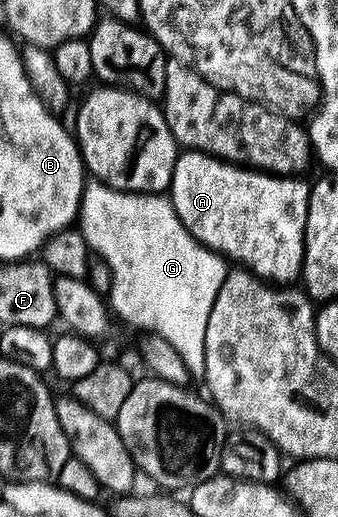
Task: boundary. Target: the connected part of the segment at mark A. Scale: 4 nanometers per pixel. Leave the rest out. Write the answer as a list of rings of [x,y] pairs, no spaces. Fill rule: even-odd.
[[[199,150],[179,153],[168,197],[176,216],[197,241],[271,284],[299,281],[306,251],[309,181],[247,168]]]

